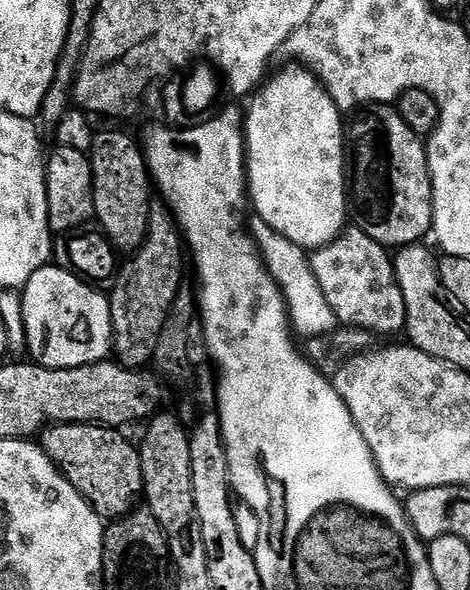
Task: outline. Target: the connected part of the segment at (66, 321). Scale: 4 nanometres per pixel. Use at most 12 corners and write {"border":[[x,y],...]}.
{"border":[[49,265],[22,288],[27,354],[74,369],[109,358],[103,290]]}

